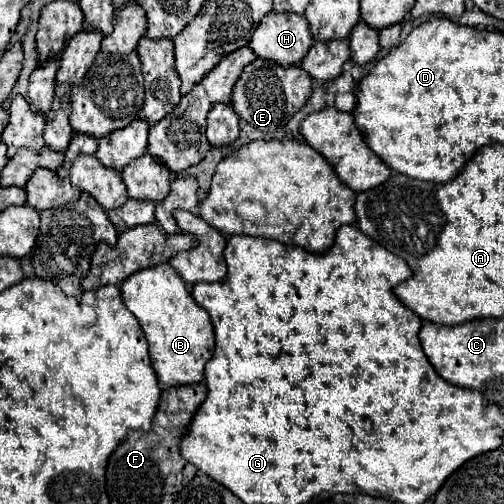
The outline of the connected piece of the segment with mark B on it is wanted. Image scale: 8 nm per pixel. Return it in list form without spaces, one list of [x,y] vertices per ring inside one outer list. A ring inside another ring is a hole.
[[[165,262],[157,264],[157,268],[137,272],[137,276],[131,276],[125,284],[121,284],[121,300],[127,310],[139,320],[147,336],[151,366],[159,382],[163,386],[201,382],[205,362],[213,356],[213,326],[209,314],[197,306],[173,266]]]

